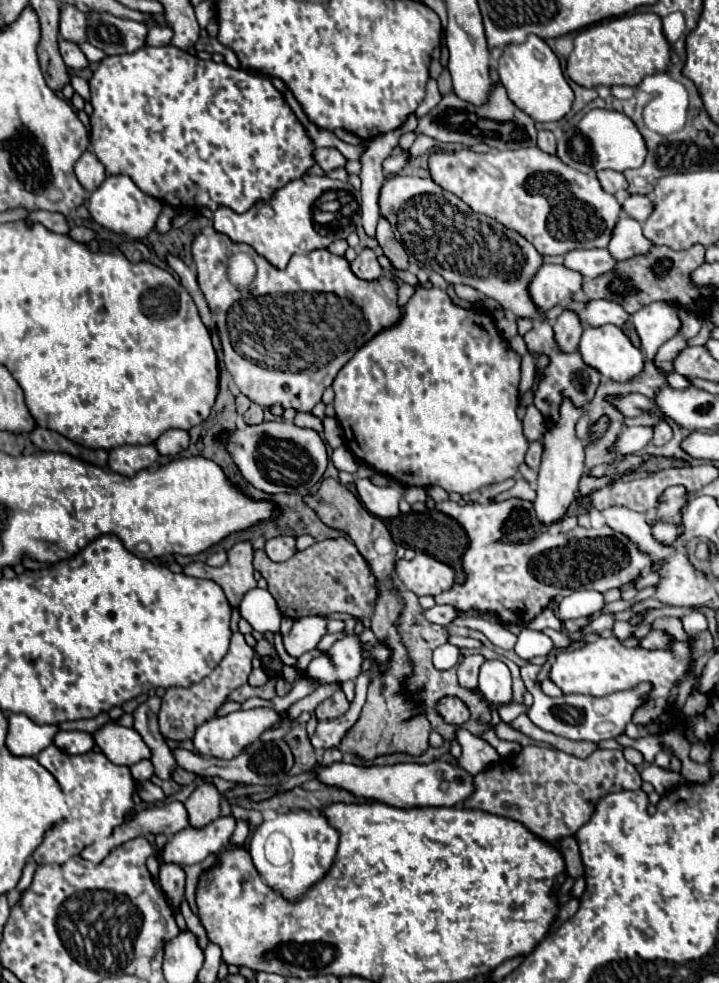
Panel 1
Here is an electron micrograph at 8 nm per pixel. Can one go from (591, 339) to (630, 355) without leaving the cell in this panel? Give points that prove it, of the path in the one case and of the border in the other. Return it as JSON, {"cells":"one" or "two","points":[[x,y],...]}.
{"cells":"one","points":[[611,348]]}

